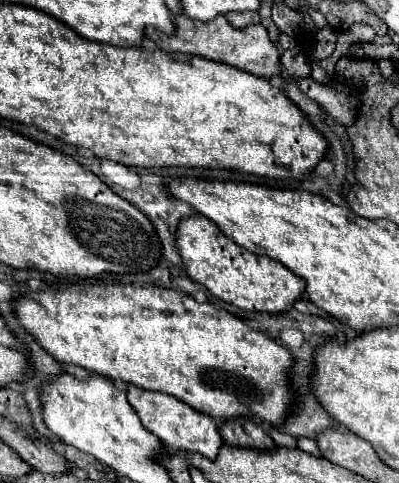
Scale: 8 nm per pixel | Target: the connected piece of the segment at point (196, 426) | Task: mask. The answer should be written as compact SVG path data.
M128 385L126 397L128 397L128 403L134 407L136 415L140 417L142 425L150 433L154 433L168 451L184 449L184 451L190 451L190 453L202 453L208 459L214 459L218 455L218 449L224 441L218 435L218 421L216 419L192 409L190 405L178 401L172 395L146 391L146 389L140 389L136 385Z

